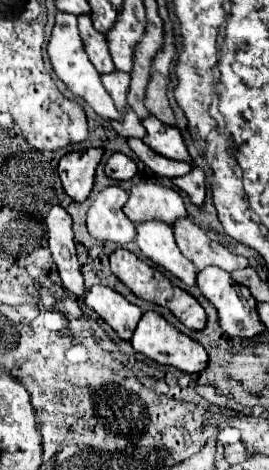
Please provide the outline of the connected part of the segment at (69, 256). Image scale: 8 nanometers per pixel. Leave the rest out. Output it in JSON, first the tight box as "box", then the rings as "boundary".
{"box":[45,206,85,296],"boundary":[[[53,206],[45,222],[47,222],[47,232],[49,232],[49,248],[59,268],[63,286],[75,296],[83,296],[85,286],[83,286],[79,262],[77,262],[73,230],[71,230],[71,216],[61,206]]]}

